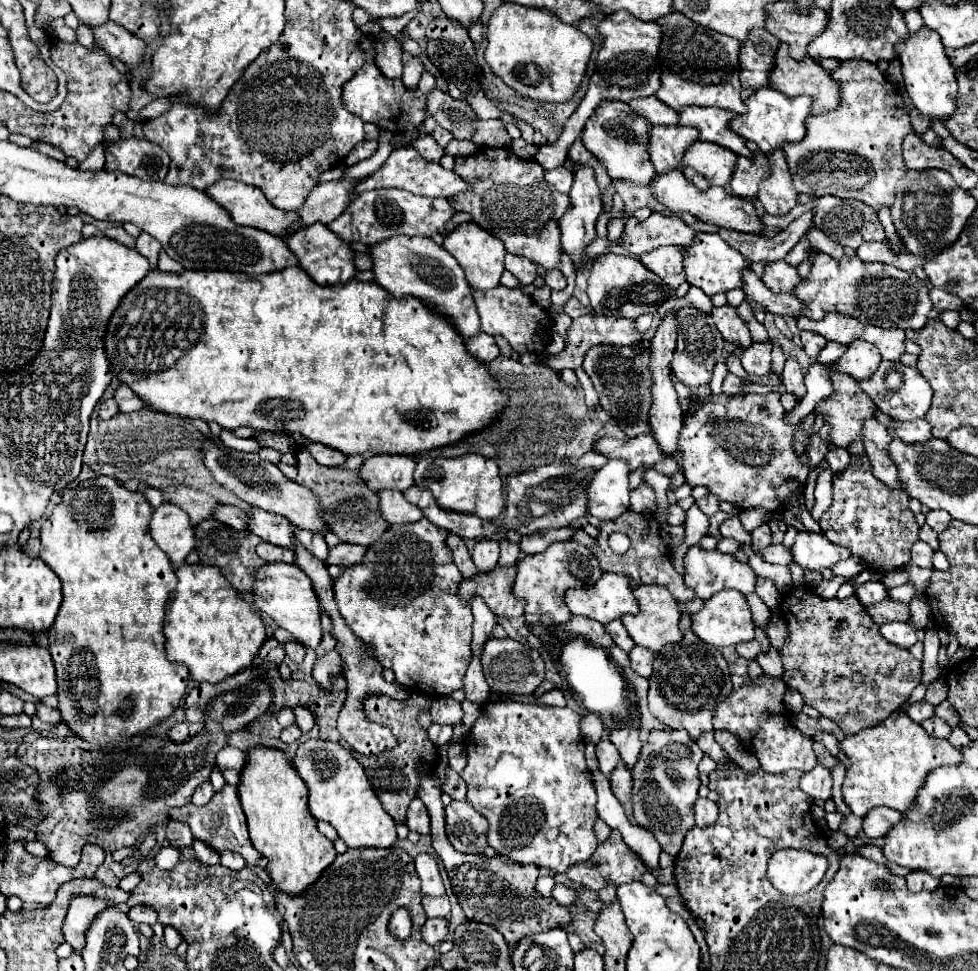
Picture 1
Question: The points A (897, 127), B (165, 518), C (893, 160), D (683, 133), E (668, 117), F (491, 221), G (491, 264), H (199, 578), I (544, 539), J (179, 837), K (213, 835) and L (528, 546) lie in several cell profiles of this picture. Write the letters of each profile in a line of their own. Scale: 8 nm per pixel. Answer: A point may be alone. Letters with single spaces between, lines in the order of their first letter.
A C
B
D
E
F
G
H
I L
J
K

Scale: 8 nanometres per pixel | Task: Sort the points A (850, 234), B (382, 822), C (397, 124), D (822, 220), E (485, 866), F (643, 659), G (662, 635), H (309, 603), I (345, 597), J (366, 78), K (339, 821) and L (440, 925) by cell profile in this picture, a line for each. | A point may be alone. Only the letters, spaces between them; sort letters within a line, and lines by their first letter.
A D
B K
C J
E
F
G
H
I
L

